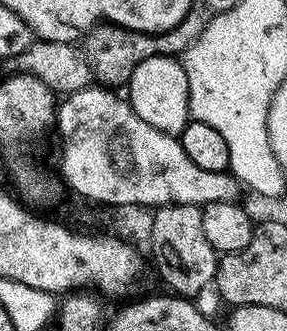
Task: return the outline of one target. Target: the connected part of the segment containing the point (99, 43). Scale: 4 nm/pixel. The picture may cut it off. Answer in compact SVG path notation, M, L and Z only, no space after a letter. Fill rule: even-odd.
M183 21L174 30L166 34L152 35L138 33L135 30L127 30L124 34L114 34L113 24L103 24L93 30L84 42L84 53L90 60L90 69L93 77L103 87L120 88L125 87L130 81L133 72L140 62L155 55L178 56L186 52L188 47L200 38L202 33L198 30L186 30Z

